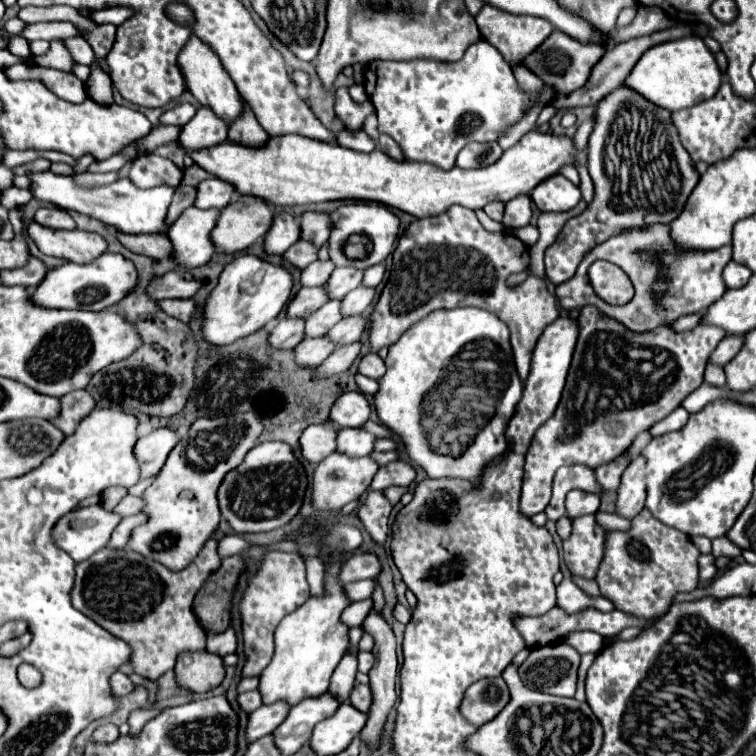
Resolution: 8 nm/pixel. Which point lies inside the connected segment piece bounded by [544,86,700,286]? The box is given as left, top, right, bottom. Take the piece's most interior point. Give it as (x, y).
(642, 174)

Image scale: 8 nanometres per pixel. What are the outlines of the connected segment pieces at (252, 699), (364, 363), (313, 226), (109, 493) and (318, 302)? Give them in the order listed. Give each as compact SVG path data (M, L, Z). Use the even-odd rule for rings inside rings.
M250 690L250 692L240 694L240 696L238 696L238 702L240 702L240 706L242 706L246 712L254 712L256 708L260 708L260 706L264 704L258 690Z
M366 354L366 356L360 360L360 374L378 380L378 378L384 376L384 372L386 372L384 360L382 360L378 354Z
M304 212L300 216L300 226L302 226L302 238L320 248L330 236L332 220L324 212Z
M114 486L114 488L108 488L102 492L102 506L106 510L114 510L114 506L126 496L126 488L122 486Z
M326 284L320 288L300 288L300 292L296 294L296 298L290 302L286 316L290 318L306 318L312 312L316 312L320 306L324 306L330 300L328 292L326 292Z

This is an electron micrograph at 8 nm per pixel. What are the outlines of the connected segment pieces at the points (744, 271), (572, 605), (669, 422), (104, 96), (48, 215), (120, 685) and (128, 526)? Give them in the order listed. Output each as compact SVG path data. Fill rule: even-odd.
M734 260L724 268L724 282L728 288L742 288L750 280L750 276L752 276L752 270Z
M564 578L560 582L560 586L556 586L556 606L568 614L576 614L584 608L596 608L600 612L612 612L614 606L608 598L602 596L588 596L586 592L582 592L572 578Z
M680 406L680 408L676 408L670 416L666 416L666 418L660 420L660 422L656 422L656 424L650 428L650 432L652 432L652 436L656 438L656 436L668 434L668 432L680 430L686 422L688 422L688 412Z
M92 66L92 76L86 82L88 96L100 104L112 104L112 80L108 74L104 74L98 66Z
M48 206L48 208L40 208L34 216L34 220L42 226L48 228L56 228L56 230L74 230L76 222L72 220L72 216L66 210L60 210L56 206Z
M116 672L112 678L110 678L110 684L112 684L112 692L114 692L114 696L126 696L126 694L130 694L136 686L132 684L132 680L126 676L126 674L122 674L122 672Z
M140 512L140 514L134 514L134 516L124 518L124 520L118 524L118 528L112 532L112 538L110 538L108 546L110 546L110 548L126 548L130 536L132 536L132 528L144 524L144 520L148 520L148 518L146 518L146 512Z

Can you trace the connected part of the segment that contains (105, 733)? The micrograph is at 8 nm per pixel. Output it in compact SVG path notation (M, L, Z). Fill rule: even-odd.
M106 724L106 726L100 726L94 730L94 742L96 744L108 744L116 738L118 738L118 728L112 724Z

